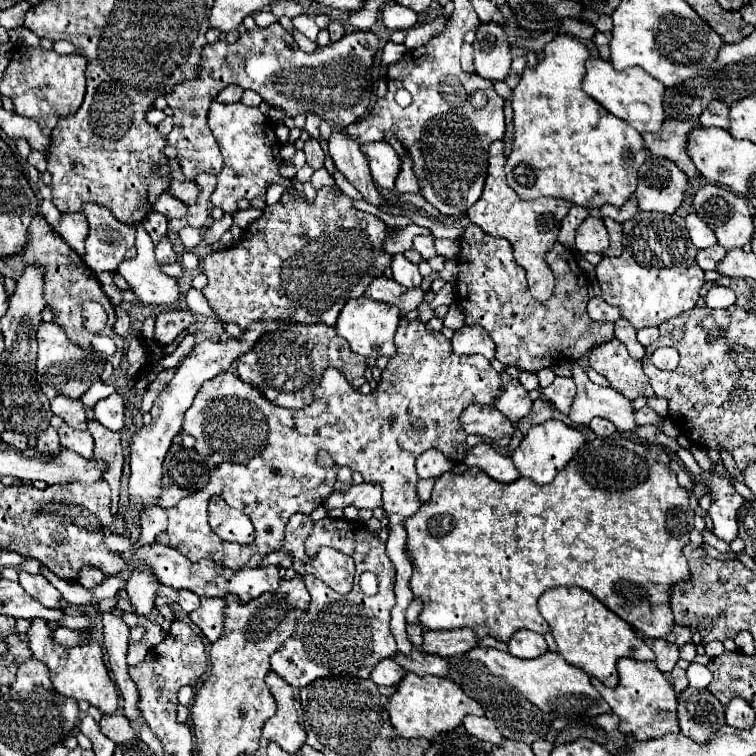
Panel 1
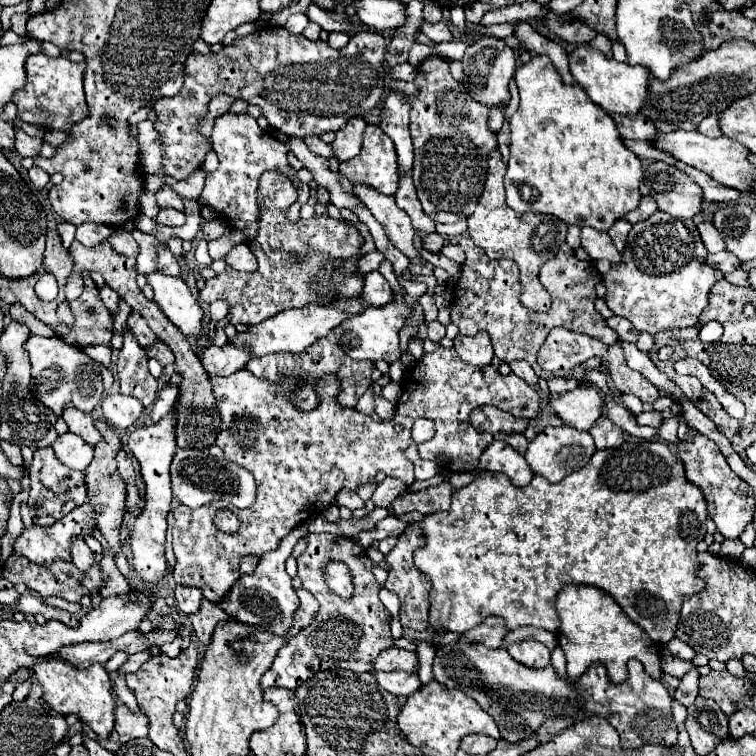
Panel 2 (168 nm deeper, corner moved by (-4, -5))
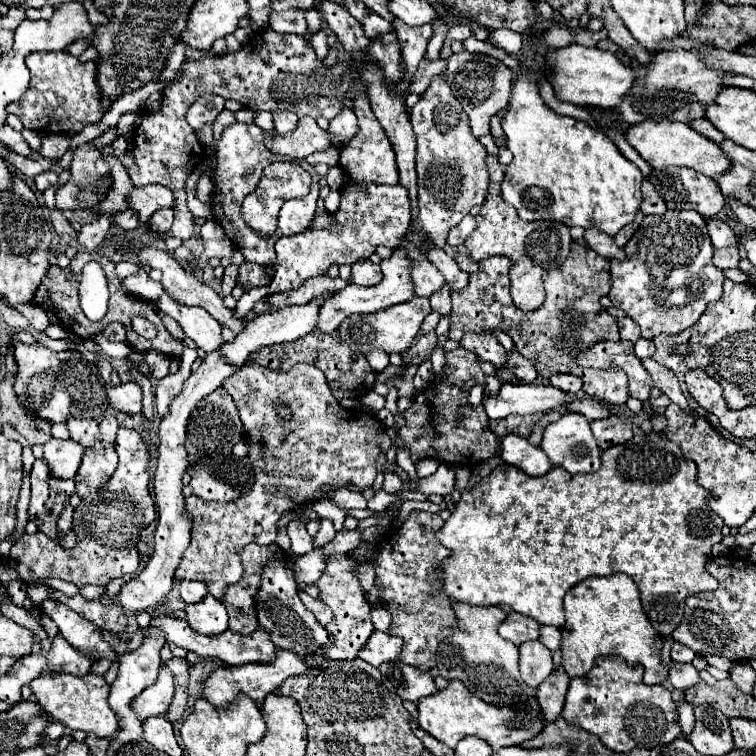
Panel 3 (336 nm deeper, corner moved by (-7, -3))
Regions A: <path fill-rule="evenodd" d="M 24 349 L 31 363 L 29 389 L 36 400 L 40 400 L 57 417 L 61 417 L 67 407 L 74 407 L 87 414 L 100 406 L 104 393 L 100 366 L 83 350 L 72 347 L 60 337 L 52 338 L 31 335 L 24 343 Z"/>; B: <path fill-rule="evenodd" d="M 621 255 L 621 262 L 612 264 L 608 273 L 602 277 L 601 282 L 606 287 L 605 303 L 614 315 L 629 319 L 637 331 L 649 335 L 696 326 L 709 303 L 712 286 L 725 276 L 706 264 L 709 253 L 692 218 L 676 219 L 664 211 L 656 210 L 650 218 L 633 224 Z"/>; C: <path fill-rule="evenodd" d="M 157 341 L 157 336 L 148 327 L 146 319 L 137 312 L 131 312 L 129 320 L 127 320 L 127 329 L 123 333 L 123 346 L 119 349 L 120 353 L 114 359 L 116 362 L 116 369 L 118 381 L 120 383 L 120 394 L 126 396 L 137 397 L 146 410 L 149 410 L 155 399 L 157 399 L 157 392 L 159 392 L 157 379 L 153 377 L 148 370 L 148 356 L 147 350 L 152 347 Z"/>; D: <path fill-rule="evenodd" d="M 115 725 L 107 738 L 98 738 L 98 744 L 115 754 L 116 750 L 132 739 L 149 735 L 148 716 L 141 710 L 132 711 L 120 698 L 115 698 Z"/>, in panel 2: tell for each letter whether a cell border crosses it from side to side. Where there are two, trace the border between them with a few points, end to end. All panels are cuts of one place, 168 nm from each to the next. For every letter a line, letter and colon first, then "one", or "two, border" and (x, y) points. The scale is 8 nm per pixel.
A: one
B: one
C: two, border (127, 328), (135, 340), (146, 350)
D: one

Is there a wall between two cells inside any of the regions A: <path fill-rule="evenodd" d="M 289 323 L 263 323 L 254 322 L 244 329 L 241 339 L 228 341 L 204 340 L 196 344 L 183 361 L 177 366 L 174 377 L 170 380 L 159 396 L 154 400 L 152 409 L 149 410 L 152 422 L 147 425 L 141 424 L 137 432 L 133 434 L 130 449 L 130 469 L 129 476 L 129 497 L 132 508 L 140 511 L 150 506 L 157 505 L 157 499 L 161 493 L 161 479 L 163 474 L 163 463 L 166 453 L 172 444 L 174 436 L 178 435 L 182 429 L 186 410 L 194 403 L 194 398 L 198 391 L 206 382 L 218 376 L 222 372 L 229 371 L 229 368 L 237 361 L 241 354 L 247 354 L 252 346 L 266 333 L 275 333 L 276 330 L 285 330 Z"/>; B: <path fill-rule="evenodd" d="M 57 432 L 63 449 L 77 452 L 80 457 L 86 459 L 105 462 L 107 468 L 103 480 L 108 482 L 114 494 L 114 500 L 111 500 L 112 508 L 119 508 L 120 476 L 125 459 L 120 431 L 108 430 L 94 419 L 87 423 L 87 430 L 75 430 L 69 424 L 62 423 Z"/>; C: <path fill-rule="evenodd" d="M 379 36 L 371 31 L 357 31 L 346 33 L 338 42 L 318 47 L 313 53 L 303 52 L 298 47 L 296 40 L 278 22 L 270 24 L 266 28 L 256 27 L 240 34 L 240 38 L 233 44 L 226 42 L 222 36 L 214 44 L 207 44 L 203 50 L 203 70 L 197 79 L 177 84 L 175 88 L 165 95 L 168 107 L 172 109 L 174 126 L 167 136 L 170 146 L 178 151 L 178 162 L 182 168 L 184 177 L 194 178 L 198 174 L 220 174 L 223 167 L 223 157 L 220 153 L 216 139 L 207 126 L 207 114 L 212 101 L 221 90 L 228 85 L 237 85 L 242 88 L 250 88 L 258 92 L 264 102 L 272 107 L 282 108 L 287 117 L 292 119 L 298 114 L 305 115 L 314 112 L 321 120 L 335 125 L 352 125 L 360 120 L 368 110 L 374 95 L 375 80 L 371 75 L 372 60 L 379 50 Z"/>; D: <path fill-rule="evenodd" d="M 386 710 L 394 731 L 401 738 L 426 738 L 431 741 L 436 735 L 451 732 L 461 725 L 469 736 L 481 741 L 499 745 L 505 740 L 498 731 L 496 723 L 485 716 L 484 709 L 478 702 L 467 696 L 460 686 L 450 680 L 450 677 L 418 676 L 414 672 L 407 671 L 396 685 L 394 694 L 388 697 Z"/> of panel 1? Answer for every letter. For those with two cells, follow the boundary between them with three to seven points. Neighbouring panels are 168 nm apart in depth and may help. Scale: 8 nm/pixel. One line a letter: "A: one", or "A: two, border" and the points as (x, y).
A: one
B: two, border (87, 428), (94, 442), (93, 458)
C: one
D: two, border (484, 715), (468, 714), (461, 721), (461, 725)

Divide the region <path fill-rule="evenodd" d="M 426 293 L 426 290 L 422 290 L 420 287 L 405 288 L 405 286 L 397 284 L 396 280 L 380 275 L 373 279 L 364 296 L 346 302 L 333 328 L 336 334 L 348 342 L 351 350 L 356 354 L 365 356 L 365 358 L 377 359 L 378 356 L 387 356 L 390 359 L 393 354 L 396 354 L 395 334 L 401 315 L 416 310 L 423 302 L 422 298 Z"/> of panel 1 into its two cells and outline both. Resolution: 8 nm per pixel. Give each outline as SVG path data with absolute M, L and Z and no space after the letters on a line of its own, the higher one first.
M380 275L373 279L364 293L364 297L396 306L401 315L405 315L418 308L426 293L426 290L422 290L420 287L405 288L405 286L397 284L396 280Z
M362 296L348 300L337 318L336 325L333 328L336 334L344 338L351 350L360 356L374 357L393 356L396 354L395 334L400 323L401 312L396 306L384 302L376 302Z

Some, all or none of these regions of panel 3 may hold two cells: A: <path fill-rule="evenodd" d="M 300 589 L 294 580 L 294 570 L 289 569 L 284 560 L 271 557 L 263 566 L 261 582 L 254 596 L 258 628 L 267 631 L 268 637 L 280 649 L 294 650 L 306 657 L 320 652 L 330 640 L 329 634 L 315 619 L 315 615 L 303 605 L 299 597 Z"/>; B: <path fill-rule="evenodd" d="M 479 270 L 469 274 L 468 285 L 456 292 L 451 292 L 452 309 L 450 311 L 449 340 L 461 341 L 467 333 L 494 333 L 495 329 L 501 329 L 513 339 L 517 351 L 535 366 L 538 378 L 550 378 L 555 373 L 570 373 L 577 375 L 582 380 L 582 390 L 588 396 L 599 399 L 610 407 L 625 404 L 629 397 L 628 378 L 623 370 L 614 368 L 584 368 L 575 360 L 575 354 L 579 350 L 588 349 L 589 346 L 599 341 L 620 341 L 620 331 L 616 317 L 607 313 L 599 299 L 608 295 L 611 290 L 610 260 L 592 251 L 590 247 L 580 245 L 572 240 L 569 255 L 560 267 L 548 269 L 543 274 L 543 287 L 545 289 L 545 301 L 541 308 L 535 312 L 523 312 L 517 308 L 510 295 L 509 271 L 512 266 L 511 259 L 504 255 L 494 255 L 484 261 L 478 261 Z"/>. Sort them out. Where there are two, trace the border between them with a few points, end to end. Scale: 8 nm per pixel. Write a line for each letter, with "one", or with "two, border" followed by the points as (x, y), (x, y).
A: one
B: one

